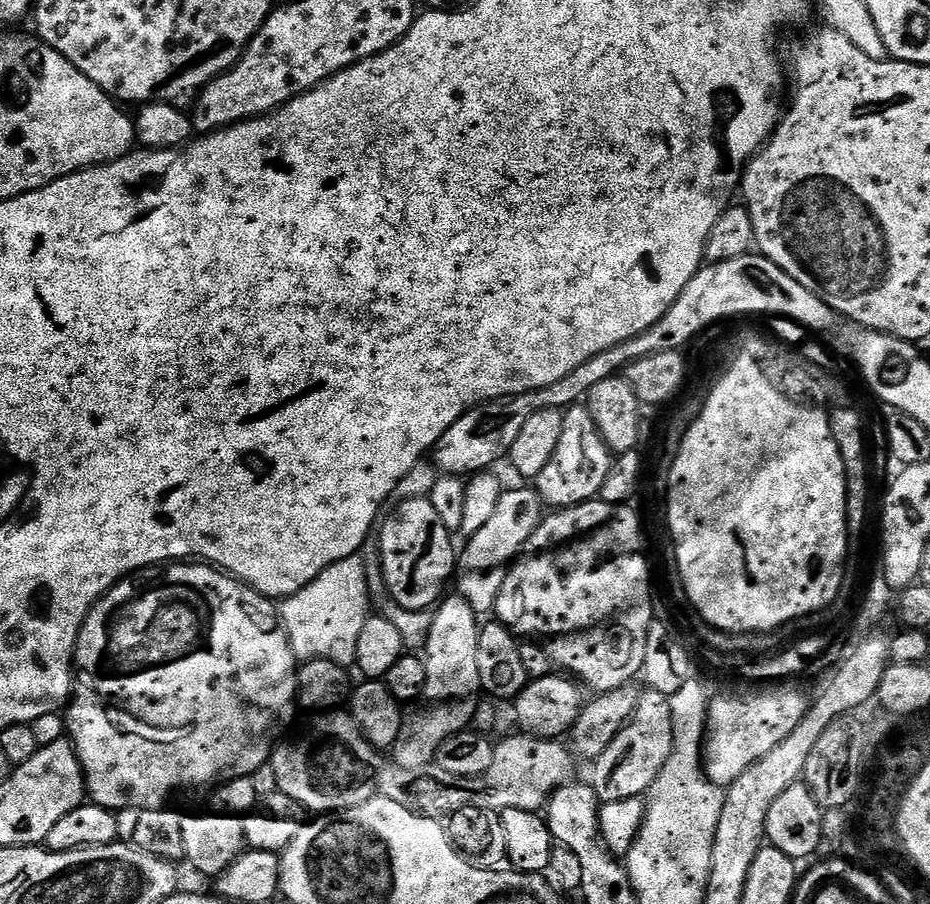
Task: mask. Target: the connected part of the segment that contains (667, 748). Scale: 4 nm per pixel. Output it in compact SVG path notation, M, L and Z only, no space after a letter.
M651 690L641 691L638 708L622 726L618 738L602 750L602 754L591 765L590 783L594 794L605 804L622 802L626 798L643 797L654 778L666 766L672 753L674 738L674 714L672 701L666 694Z

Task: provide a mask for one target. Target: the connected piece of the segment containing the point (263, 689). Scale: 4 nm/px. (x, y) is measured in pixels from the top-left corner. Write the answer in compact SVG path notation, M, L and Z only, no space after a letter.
M165 562L145 568L125 576L106 595L100 597L82 622L82 630L78 634L72 695L66 708L66 732L76 748L80 765L84 768L84 783L91 803L113 810L162 808L169 803L168 799L175 792L180 792L183 788L200 788L203 784L212 786L227 776L252 776L260 766L270 760L274 751L272 735L291 714L292 704L294 708L297 703L298 661L283 627L274 623L277 616L277 605L267 596L255 592L248 584L241 583L234 576L214 566L198 562Z

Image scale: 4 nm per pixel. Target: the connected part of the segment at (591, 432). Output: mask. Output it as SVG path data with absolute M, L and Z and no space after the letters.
M583 403L574 404L564 412L562 438L550 462L546 462L542 469L542 474L534 477L534 487L549 509L559 510L584 504L599 497L613 459L614 454L604 441L590 410Z

